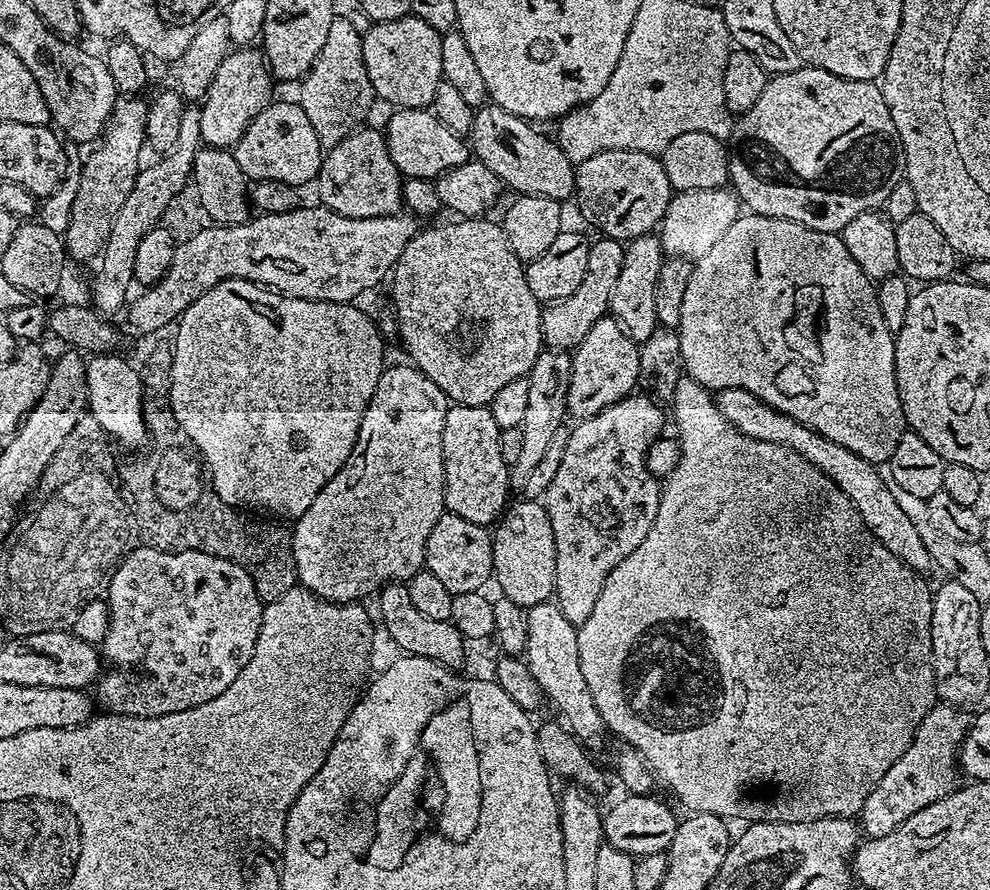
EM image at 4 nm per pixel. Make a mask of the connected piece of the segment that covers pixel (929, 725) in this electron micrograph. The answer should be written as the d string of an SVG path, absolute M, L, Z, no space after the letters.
M940 702L924 715L914 730L914 738L906 754L902 754L902 758L898 758L886 774L882 774L860 808L858 824L865 837L882 838L882 834L890 834L890 830L902 826L910 814L918 814L918 810L926 810L930 802L938 802L938 798L946 793L956 791L956 779L962 776L958 767L960 743L966 738L970 727L970 716L964 712L967 711Z

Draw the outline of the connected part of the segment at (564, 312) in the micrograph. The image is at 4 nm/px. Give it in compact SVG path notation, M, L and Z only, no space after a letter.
M596 238L589 243L590 254L586 261L586 275L582 278L582 286L570 294L570 298L549 304L542 312L542 334L544 344L549 349L565 352L575 350L590 334L590 328L603 316L609 315L610 294L614 294L614 286L618 282L618 274L622 271L622 258L625 245L619 240Z

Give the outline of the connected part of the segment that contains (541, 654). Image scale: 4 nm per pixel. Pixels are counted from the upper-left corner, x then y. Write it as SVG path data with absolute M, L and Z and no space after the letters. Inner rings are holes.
M553 601L539 603L527 609L528 640L524 660L534 675L545 699L552 702L568 730L589 751L597 754L604 746L608 731L602 716L591 697L590 686L582 675L581 658L578 655L577 627L566 621L565 616Z

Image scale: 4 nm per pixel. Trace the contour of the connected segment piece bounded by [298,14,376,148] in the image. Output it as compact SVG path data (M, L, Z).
M338 14L330 24L329 37L322 48L322 54L308 71L301 83L298 103L310 118L311 125L320 138L323 147L329 148L341 143L365 120L372 100L376 95L362 58L363 37L356 32L349 17Z

